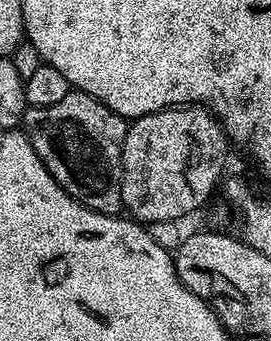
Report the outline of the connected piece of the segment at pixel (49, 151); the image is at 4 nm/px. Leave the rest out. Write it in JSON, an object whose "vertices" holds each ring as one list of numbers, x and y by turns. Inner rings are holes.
{"vertices":[[72,90,52,106,27,107,20,124,48,174,69,196,100,214,117,216,123,211,122,147,128,127,123,117,87,92]]}

